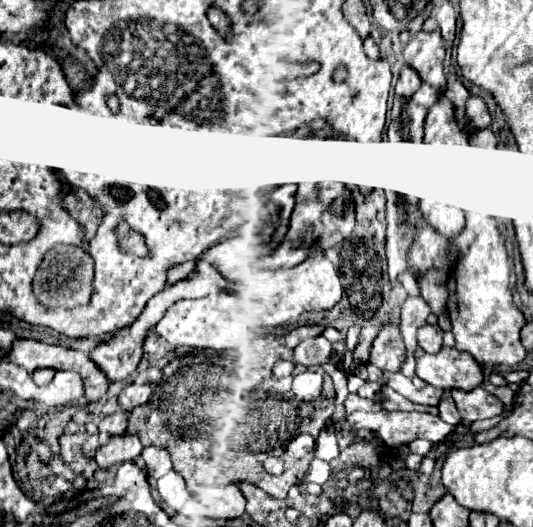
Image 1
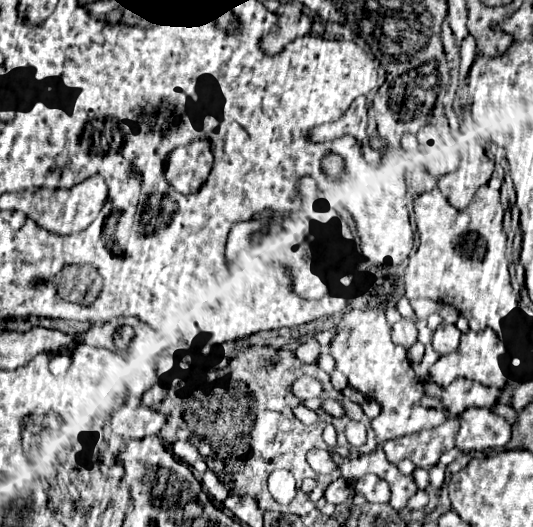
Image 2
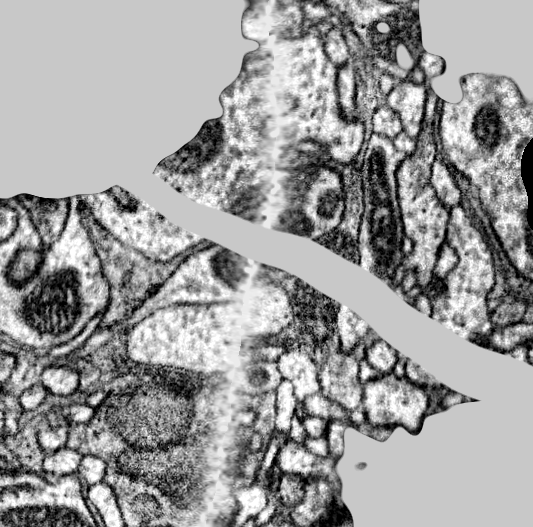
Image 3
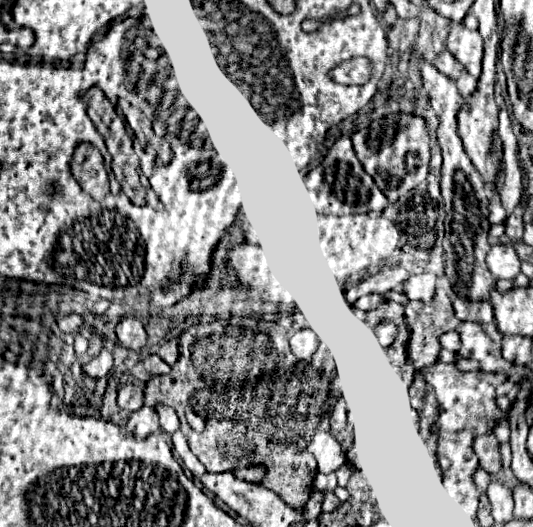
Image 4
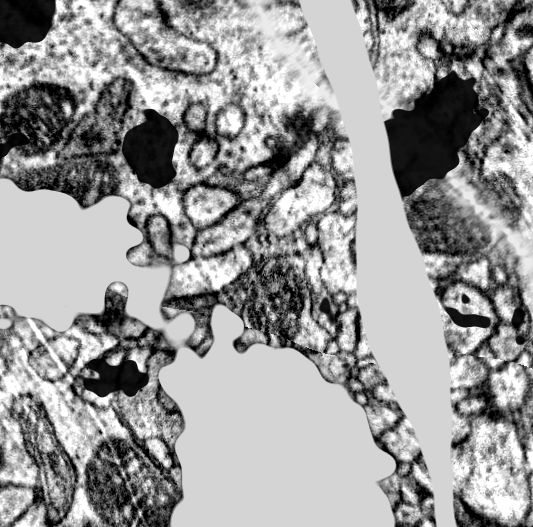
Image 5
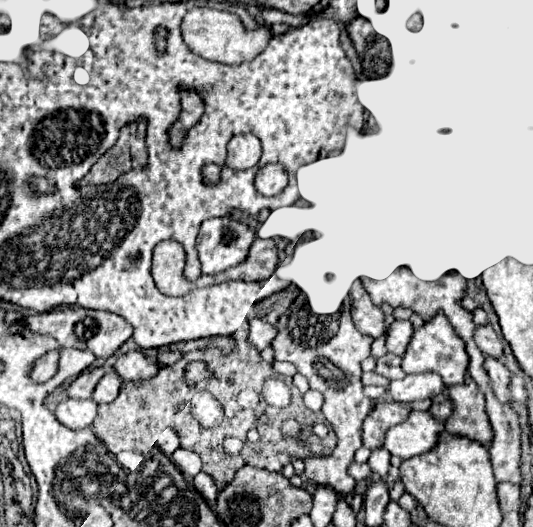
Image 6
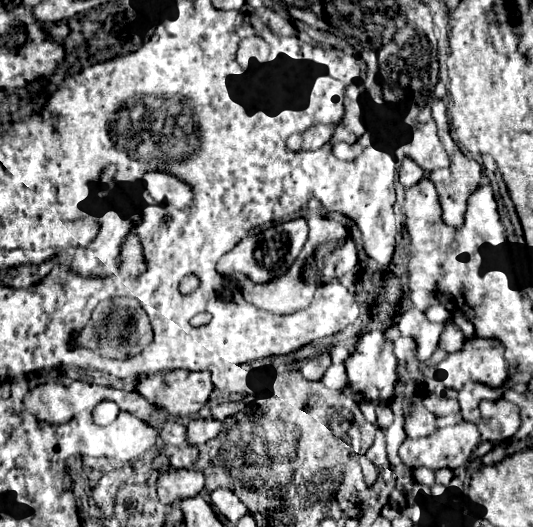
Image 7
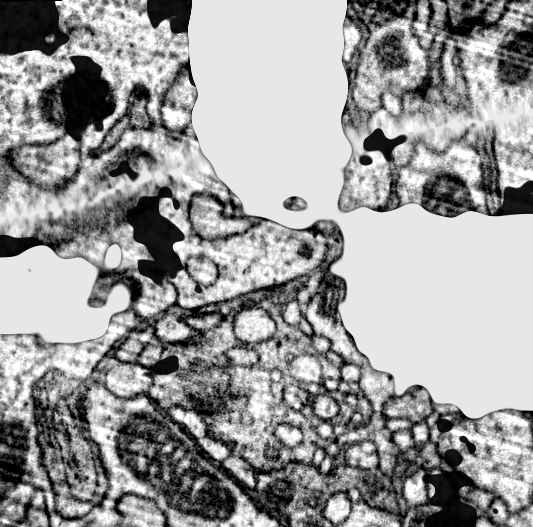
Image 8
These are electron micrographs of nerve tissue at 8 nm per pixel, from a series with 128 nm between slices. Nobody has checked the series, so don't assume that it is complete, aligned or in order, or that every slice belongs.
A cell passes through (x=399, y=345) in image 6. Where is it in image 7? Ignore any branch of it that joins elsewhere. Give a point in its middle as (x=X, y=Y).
(x=452, y=340)

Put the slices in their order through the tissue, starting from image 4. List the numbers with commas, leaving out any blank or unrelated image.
4, 3, 1, 7, 2, 8, 6, 5

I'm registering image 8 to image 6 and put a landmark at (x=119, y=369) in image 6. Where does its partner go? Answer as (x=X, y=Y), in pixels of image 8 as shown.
(x=166, y=325)

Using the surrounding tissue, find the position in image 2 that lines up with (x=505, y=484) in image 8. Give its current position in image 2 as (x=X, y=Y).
(x=513, y=523)

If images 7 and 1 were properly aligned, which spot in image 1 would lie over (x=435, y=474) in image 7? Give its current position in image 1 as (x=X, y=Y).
(x=404, y=445)

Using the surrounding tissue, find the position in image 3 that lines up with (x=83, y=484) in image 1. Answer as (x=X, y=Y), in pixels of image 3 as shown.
(x=25, y=481)

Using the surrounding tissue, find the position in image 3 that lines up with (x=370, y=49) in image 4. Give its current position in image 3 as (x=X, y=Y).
(x=316, y=83)

